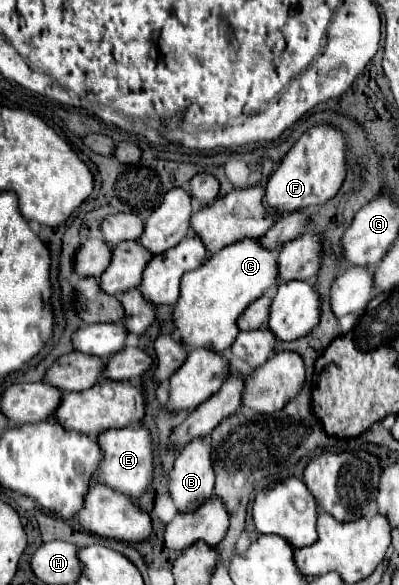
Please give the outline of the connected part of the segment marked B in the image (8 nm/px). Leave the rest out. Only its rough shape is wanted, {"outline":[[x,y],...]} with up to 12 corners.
{"outline":[[205,439],[187,443],[169,477],[177,509],[213,495],[215,469]]}

